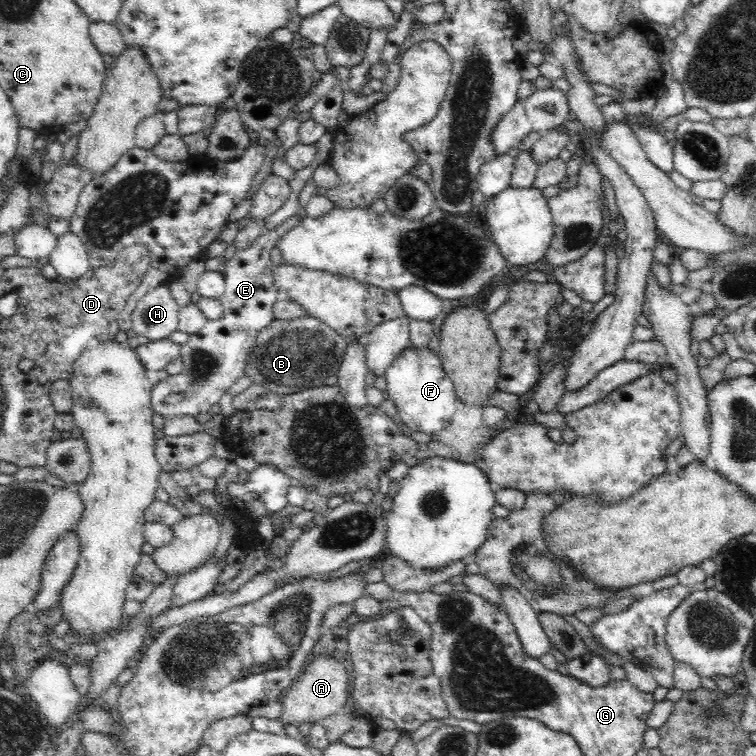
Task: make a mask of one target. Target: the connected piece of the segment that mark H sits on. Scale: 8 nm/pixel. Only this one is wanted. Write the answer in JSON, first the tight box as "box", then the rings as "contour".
{"box":[131,285,181,341],"contour":[[[161,285],[142,297],[131,314],[133,330],[136,335],[142,335],[150,341],[168,339],[173,332],[178,330],[179,310],[181,306],[170,296],[169,286]]]}

